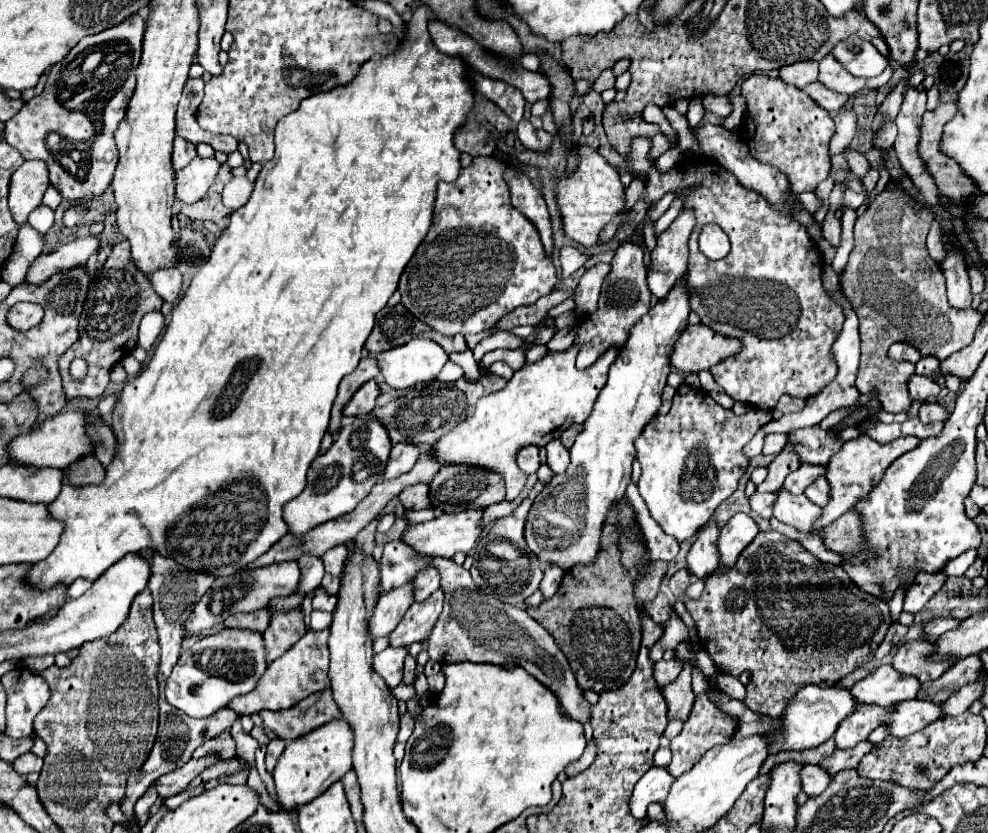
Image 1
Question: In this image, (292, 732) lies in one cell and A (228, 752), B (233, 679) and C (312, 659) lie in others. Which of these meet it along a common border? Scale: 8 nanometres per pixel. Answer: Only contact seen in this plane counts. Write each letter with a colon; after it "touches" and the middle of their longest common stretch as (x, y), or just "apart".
A: apart
B: apart
C: touches (295, 704)

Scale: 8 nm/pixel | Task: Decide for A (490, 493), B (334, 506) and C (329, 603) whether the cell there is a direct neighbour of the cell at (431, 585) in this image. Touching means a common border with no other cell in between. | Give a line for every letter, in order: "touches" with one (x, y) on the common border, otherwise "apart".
A: apart
B: apart
C: apart

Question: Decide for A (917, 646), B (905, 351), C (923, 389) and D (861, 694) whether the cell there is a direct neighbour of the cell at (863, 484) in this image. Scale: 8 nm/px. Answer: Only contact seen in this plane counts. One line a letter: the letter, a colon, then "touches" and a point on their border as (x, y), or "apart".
A: apart
B: apart
C: apart
D: apart

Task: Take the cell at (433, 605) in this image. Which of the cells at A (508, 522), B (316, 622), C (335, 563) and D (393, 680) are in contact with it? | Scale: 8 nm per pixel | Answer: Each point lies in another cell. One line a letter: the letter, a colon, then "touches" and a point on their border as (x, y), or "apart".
A: apart
B: apart
C: apart
D: touches (398, 647)

